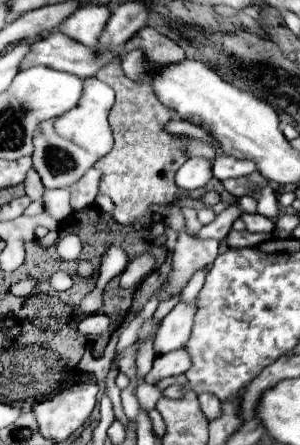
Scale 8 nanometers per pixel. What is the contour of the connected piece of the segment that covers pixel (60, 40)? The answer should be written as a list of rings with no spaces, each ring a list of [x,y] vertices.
[[[53,32],[29,46],[29,54],[25,54],[21,60],[21,70],[33,66],[49,66],[53,70],[85,78],[93,76],[103,66],[103,62],[103,58],[97,58],[97,54],[89,52],[85,46],[77,44],[61,32]]]

